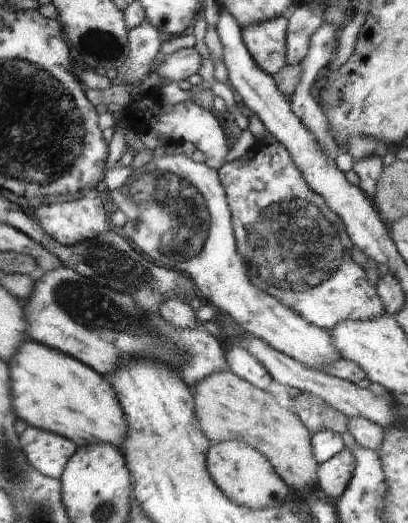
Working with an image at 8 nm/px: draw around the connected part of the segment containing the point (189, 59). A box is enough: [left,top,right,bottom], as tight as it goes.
[155,48,202,82]

